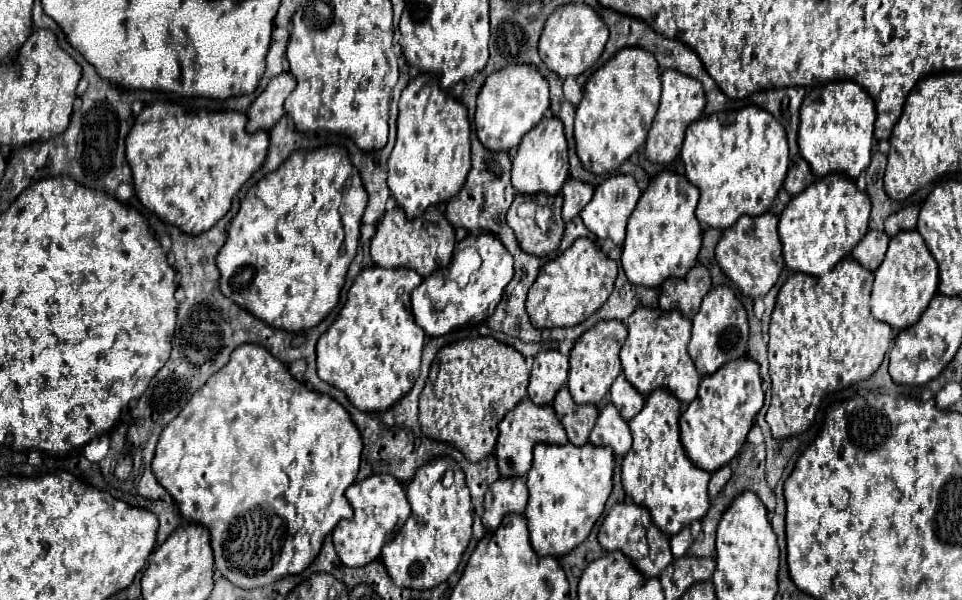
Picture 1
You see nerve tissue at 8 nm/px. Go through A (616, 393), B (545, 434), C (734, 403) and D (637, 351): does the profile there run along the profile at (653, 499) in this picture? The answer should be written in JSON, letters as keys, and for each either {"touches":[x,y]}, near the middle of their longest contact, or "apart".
{"A":{"touches":[639,410]},"B":"apart","C":{"touches":[683,446]},"D":{"touches":[671,393]}}

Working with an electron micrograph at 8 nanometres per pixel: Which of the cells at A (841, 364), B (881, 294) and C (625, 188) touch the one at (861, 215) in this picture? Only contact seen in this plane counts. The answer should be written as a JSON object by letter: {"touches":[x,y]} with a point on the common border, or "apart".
{"A":{"touches":[816,275]},"B":"apart","C":"apart"}

